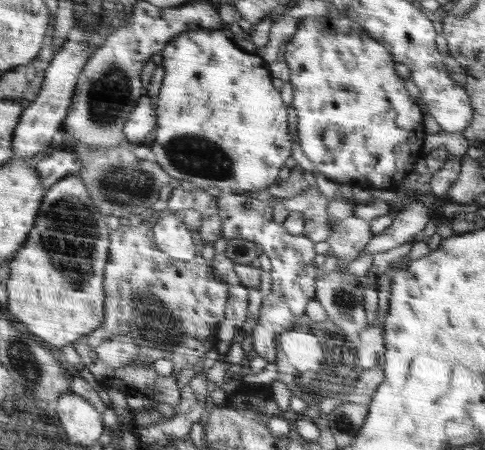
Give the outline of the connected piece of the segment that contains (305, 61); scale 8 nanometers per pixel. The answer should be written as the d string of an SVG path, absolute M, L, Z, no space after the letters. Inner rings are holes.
M340 12L340 18L333 18L329 13L322 16L306 16L300 20L298 30L292 34L290 40L286 42L285 61L290 68L290 83L293 89L293 100L291 106L297 112L297 130L299 144L306 158L312 162L314 168L323 174L327 179L338 184L348 184L352 187L364 188L364 190L372 190L372 188L390 189L395 188L415 171L418 159L422 158L422 148L427 133L424 130L424 115L420 111L418 104L408 94L405 86L405 80L395 71L395 62L392 55L378 40L370 38L362 26L356 20L350 20L346 14Z

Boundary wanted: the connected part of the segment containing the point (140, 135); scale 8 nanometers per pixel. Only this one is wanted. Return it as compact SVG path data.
M148 94L138 100L132 114L125 122L125 136L128 143L133 146L149 142L151 134L156 128L156 109L150 101Z

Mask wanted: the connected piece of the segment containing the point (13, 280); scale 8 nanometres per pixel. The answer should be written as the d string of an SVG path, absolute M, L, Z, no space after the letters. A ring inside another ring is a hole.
M67 175L65 179L61 179L57 184L54 184L49 189L46 189L44 203L41 205L40 215L37 217L37 222L34 223L33 230L30 231L30 240L26 240L26 248L22 246L18 250L16 258L10 260L10 276L7 280L7 296L8 306L7 310L10 312L12 319L22 321L28 331L35 336L36 340L45 343L45 346L52 346L52 348L60 349L63 346L70 345L77 342L78 339L96 331L101 326L104 316L104 291L102 288L102 280L105 280L104 266L108 262L108 226L106 226L106 218L104 214L98 212L96 202L92 200L92 195L88 191L88 187L81 180L78 175Z

